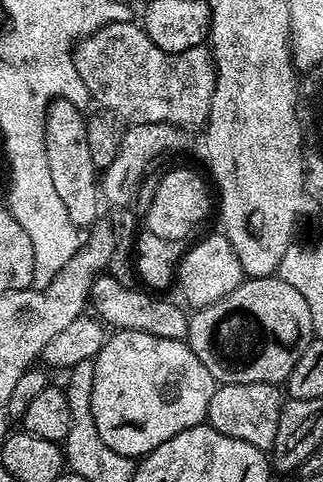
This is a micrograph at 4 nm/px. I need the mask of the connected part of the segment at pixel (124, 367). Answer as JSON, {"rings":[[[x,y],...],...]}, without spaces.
{"rings":[[[120,330],[111,333],[92,359],[93,366],[94,375],[88,379],[88,385],[96,432],[112,452],[120,452],[120,456],[131,460],[150,454],[160,448],[164,440],[172,440],[172,436],[188,428],[203,425],[210,398],[216,389],[208,368],[200,364],[185,341],[152,336],[147,332]]]}

